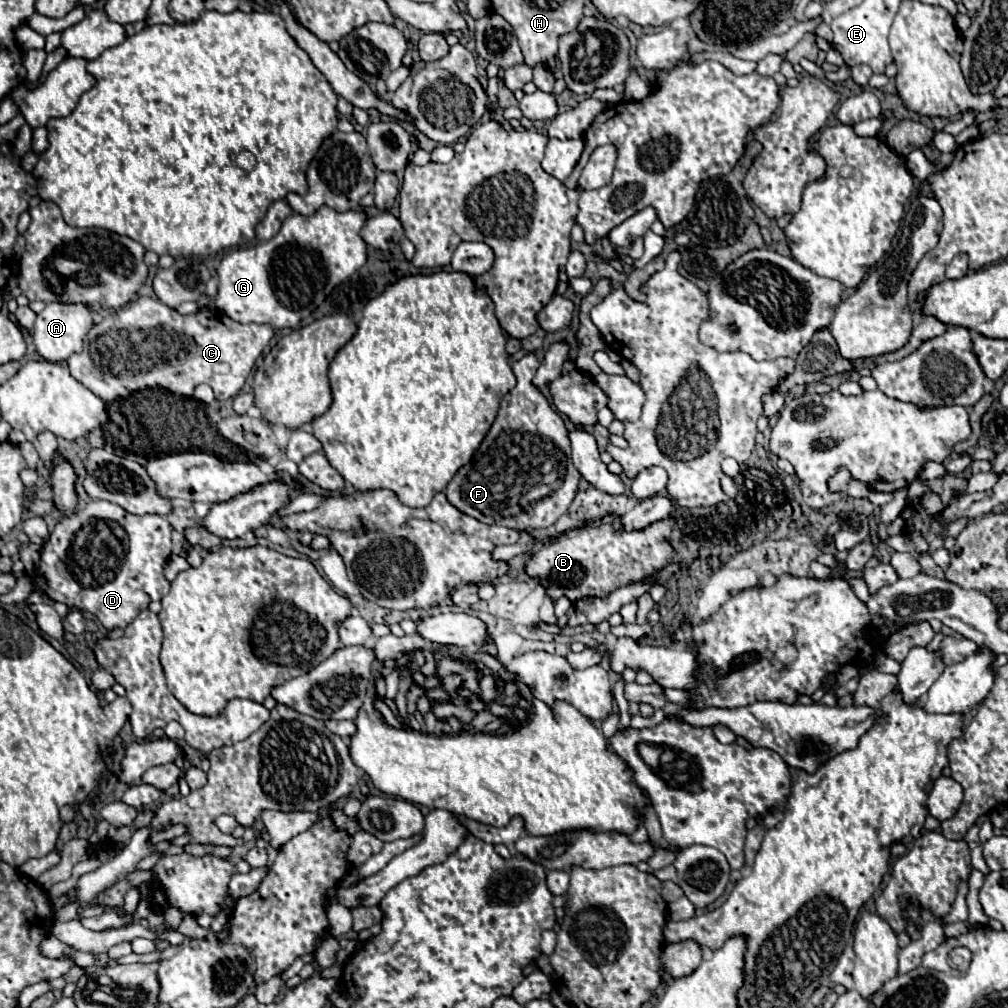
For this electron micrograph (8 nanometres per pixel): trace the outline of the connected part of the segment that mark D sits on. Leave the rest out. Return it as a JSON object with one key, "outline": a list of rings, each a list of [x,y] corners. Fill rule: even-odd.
{"outline":[[[92,501],[84,509],[58,521],[50,537],[42,547],[42,561],[36,571],[38,587],[52,599],[62,601],[68,607],[92,613],[100,625],[108,631],[120,627],[124,629],[132,623],[140,611],[148,609],[150,601],[160,601],[170,591],[170,581],[164,577],[162,569],[172,553],[172,525],[160,515],[132,515],[110,501]],[[122,529],[124,535],[116,535]]]}

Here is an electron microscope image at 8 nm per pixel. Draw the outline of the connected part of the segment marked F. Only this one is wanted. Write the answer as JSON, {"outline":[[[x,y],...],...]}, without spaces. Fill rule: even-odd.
{"outline":[[[528,353],[520,361],[512,363],[516,375],[516,387],[510,389],[500,401],[500,411],[496,415],[496,421],[492,423],[490,431],[482,439],[472,461],[458,469],[458,473],[454,475],[454,479],[448,483],[444,491],[448,501],[462,513],[488,525],[502,525],[528,533],[532,533],[534,529],[546,529],[554,525],[558,517],[568,511],[580,481],[580,473],[576,471],[570,459],[570,439],[566,425],[562,417],[552,409],[550,401],[542,395],[542,391],[532,385],[532,377],[536,375],[538,367],[540,367],[540,359],[536,353]]]}

